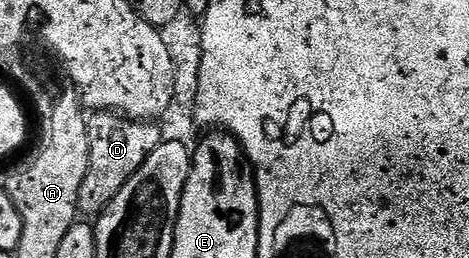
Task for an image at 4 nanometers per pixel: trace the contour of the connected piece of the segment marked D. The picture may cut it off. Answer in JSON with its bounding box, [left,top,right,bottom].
[77,113,162,217]

